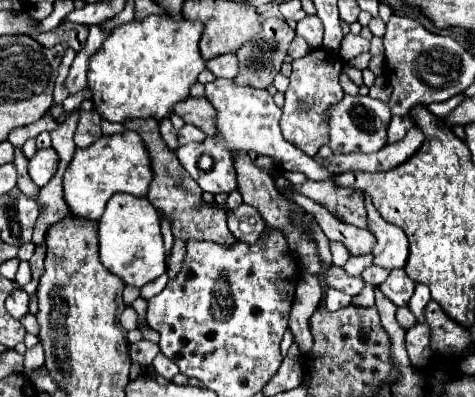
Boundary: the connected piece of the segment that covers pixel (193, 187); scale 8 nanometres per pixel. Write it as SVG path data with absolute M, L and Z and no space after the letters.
M143 118L143 120L125 120L123 122L125 130L135 130L143 136L147 150L151 152L151 160L153 160L153 172L155 172L155 180L151 182L147 200L159 210L159 214L163 218L167 218L171 222L171 232L173 232L173 246L171 246L171 254L169 254L169 262L167 262L167 276L169 278L177 278L183 262L185 262L185 254L187 254L187 242L189 240L211 240L219 246L233 246L237 240L231 234L231 230L227 228L227 212L223 208L213 208L207 206L203 200L203 190L199 188L199 184L195 180L191 180L191 176L187 174L187 170L181 166L175 150L171 150L161 132L159 132L159 120L151 118Z

